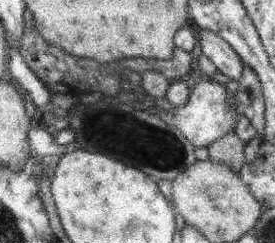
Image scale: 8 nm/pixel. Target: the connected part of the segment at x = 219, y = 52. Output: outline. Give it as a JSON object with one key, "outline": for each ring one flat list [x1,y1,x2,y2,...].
{"outline":[[200,28,198,35,202,53,216,65,217,71,238,81,242,77,244,63,235,49,209,29]]}

